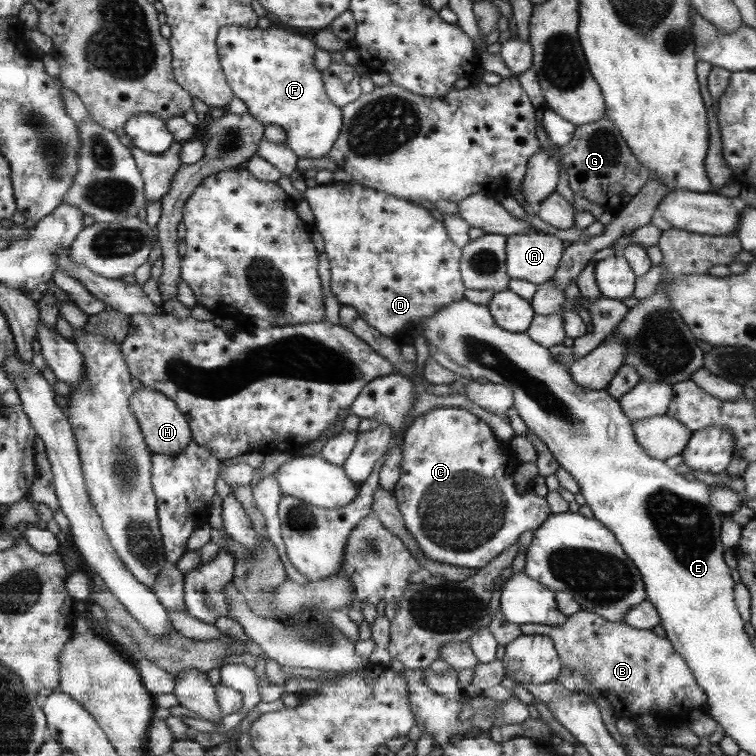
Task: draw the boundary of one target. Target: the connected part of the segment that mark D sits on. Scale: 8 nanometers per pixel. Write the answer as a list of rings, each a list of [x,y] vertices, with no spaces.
[[[356,181],[330,182],[307,187],[303,194],[315,218],[315,228],[322,234],[325,252],[331,266],[331,288],[341,305],[353,306],[359,317],[382,336],[394,339],[399,334],[412,332],[415,324],[423,324],[439,310],[453,302],[464,300],[460,258],[462,250],[424,207],[418,208],[406,200],[374,188],[366,188]]]

